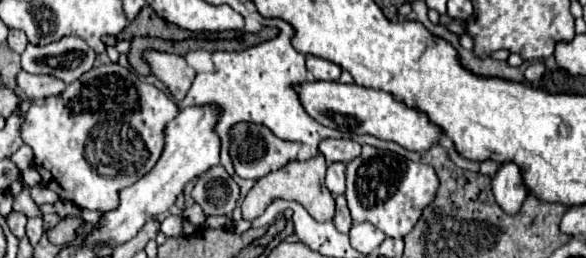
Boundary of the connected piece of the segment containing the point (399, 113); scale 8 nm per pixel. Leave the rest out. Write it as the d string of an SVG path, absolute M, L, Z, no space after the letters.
M313 81L305 83L301 87L295 87L305 111L317 119L321 125L339 129L347 135L373 135L385 141L395 141L407 151L425 153L429 147L437 145L443 137L441 127L429 121L429 117L417 109L407 107L405 103L397 101L391 93L377 91L377 89L365 89L359 85L343 85L343 83L329 83L329 81Z

